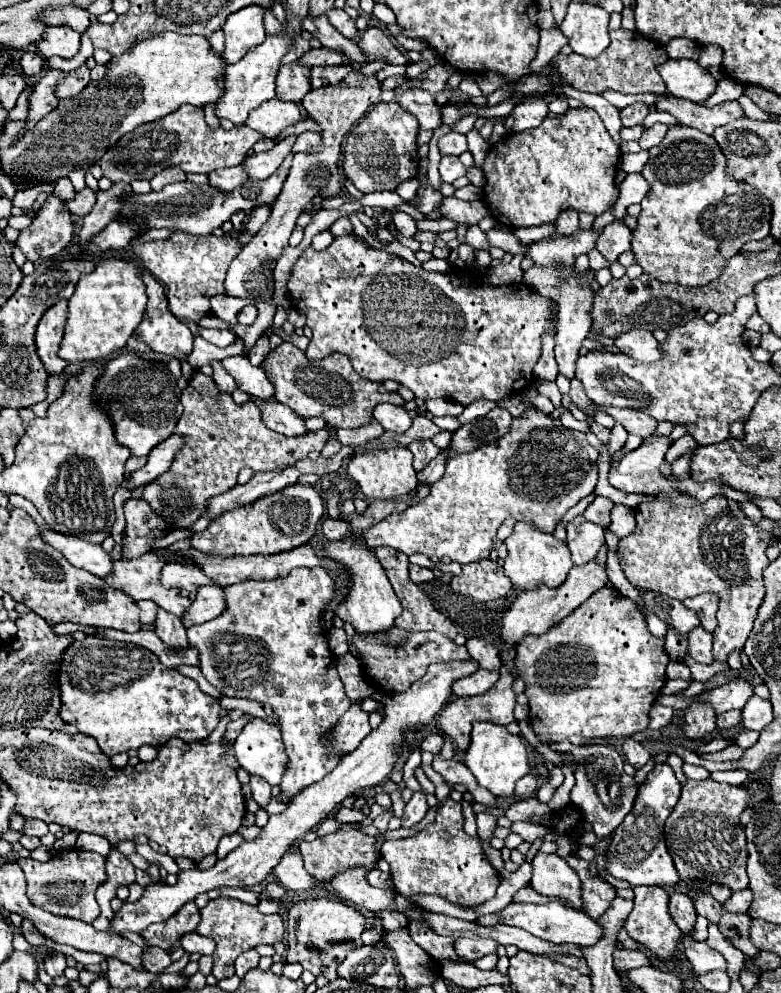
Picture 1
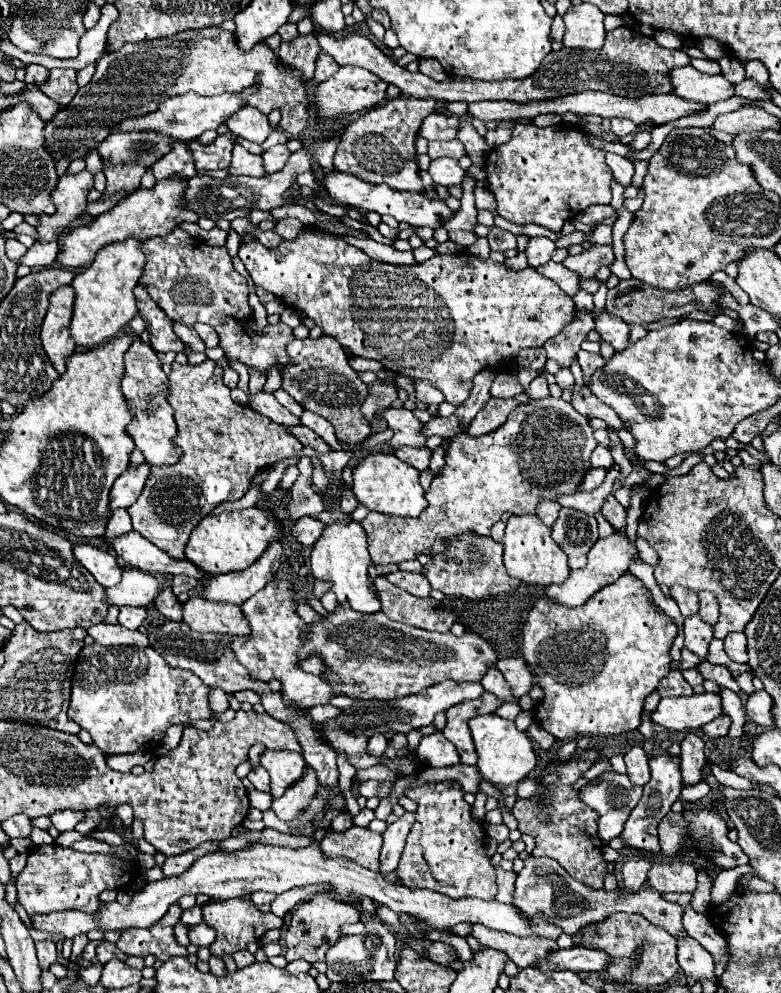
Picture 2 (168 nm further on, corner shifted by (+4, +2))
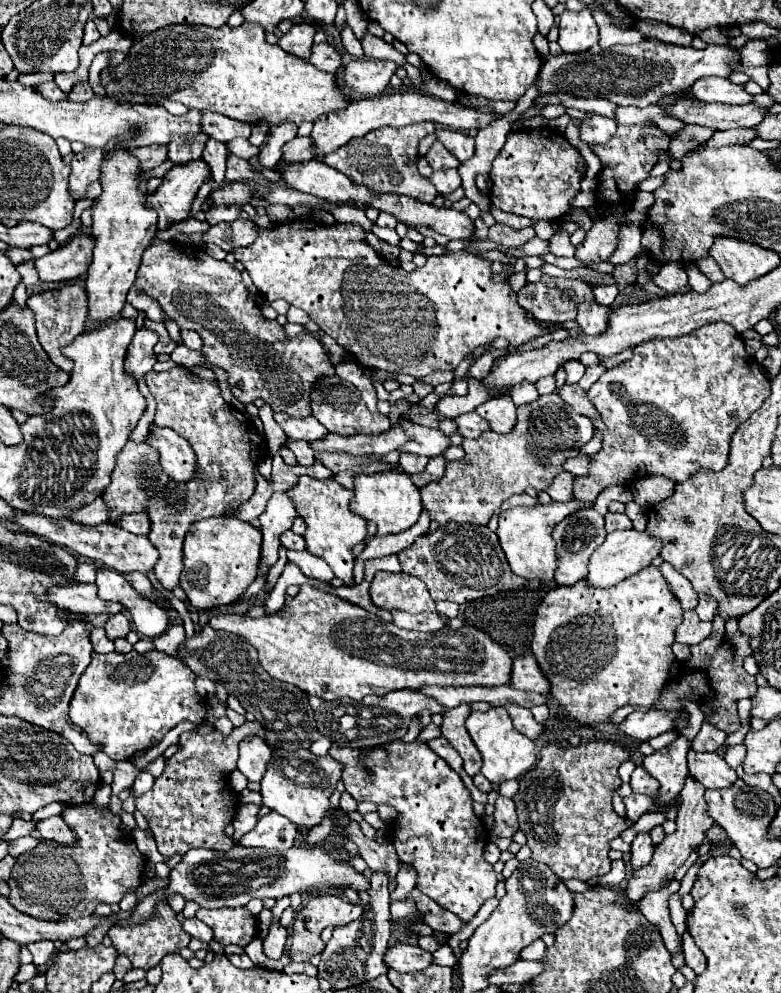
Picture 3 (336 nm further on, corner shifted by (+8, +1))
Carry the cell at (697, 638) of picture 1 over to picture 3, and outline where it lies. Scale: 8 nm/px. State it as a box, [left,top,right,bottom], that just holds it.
[675,611,711,645]

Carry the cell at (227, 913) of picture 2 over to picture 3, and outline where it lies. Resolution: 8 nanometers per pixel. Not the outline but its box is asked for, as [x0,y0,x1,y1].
[197,909,257,947]

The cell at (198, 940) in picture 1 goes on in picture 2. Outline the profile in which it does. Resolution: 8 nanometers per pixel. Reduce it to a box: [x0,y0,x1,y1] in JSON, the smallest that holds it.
[189,924,215,946]

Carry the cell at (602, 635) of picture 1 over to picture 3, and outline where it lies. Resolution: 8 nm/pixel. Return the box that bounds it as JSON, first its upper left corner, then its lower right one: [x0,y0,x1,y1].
[531,565,683,725]

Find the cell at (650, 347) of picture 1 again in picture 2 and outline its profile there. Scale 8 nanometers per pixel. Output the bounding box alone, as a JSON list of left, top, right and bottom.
[595,312,629,352]

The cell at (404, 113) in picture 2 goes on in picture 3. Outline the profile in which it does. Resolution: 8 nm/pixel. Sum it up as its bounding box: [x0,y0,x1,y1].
[323,123,437,203]

